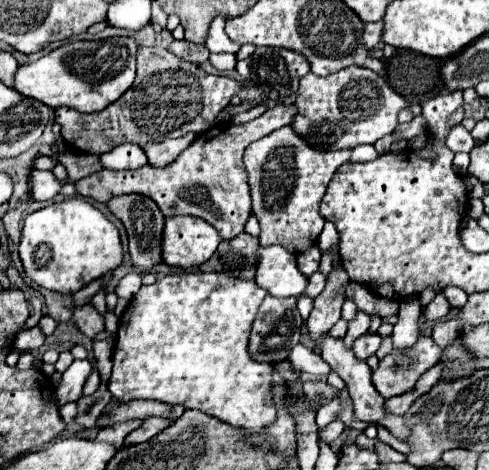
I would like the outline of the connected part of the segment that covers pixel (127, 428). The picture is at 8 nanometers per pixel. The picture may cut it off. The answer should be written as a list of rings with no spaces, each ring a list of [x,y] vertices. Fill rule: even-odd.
[[[130,419],[130,421],[124,421],[124,423],[114,423],[110,427],[102,427],[100,433],[98,433],[98,439],[100,441],[108,441],[108,443],[114,443],[118,449],[124,445],[124,437],[138,429],[142,425],[140,419]]]

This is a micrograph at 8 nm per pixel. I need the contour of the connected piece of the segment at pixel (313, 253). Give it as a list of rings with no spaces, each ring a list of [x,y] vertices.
[[[312,245],[308,251],[304,251],[304,253],[300,253],[298,255],[298,269],[306,275],[306,277],[310,277],[312,273],[316,273],[318,271],[318,265],[320,265],[320,249],[316,247],[316,245]]]

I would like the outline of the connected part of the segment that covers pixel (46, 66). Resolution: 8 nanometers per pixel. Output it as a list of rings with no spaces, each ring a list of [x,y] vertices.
[[[132,37],[66,43],[32,63],[18,65],[12,87],[54,109],[72,107],[82,113],[96,113],[122,97],[134,83],[136,49],[138,45]]]

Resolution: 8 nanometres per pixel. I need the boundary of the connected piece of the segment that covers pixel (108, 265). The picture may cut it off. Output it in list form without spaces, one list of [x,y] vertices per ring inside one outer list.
[[[76,197],[30,213],[24,219],[18,249],[26,275],[36,285],[60,293],[74,293],[122,263],[122,245],[114,223],[100,209]]]

